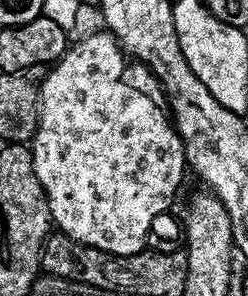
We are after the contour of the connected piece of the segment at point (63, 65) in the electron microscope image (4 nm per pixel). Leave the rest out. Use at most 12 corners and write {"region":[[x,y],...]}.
{"region":[[113,33],[40,81],[50,220],[143,252],[188,173],[167,110]]}

